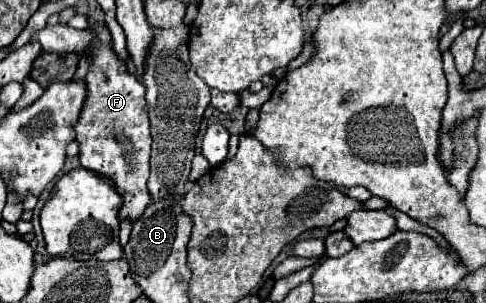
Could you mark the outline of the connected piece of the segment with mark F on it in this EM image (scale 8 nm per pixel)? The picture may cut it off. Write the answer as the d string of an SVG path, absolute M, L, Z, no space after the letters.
M93 25L91 33L93 33L91 43L85 49L85 55L89 57L89 71L85 75L87 97L79 121L75 123L79 161L81 167L113 181L117 193L121 193L123 197L123 205L119 209L119 221L123 219L137 221L143 215L145 207L151 203L147 191L151 135L149 135L145 87L137 81L135 75L127 71L127 65L117 57L107 27Z

